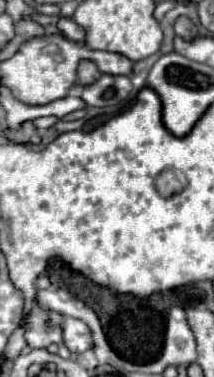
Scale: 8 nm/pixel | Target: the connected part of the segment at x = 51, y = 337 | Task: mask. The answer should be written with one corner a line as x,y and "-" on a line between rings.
35,307
31,311
31,315
27,319
23,319
23,323
27,323
25,339
31,349
49,347
51,343
61,343
61,329
47,321
45,311
41,307

